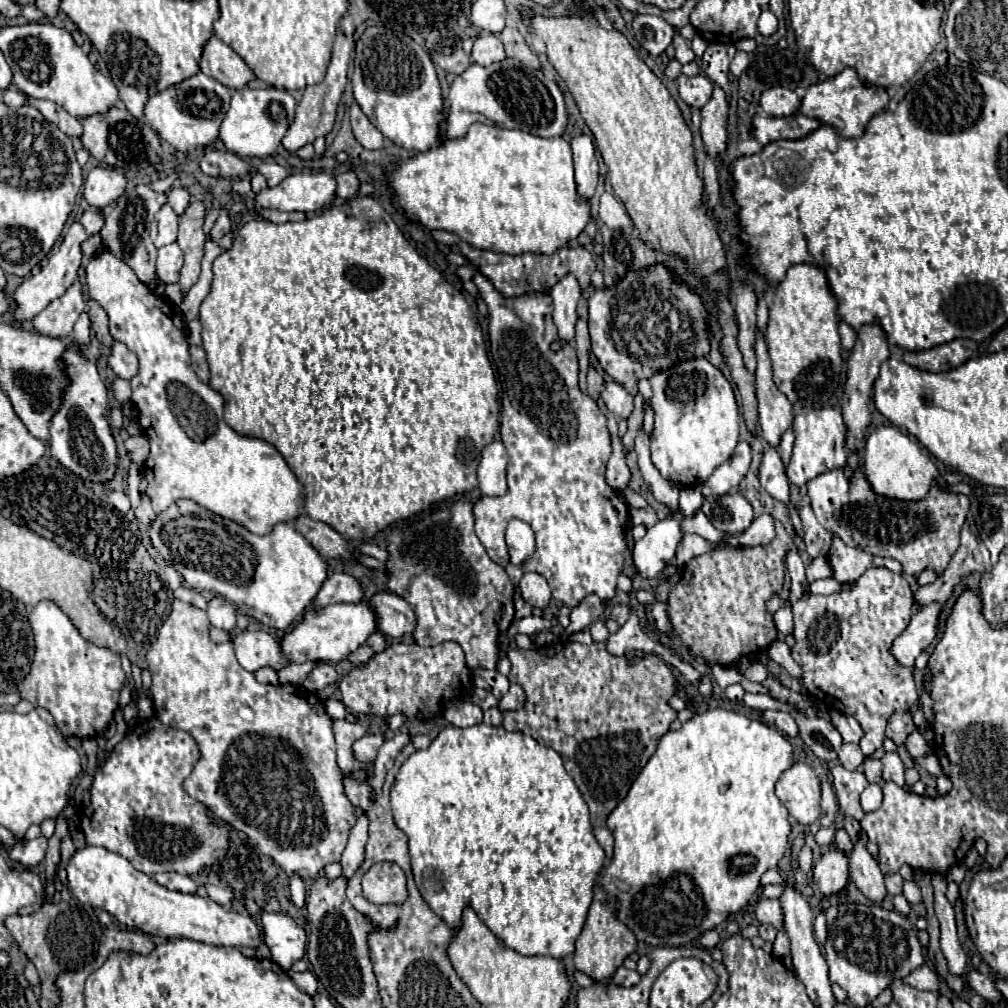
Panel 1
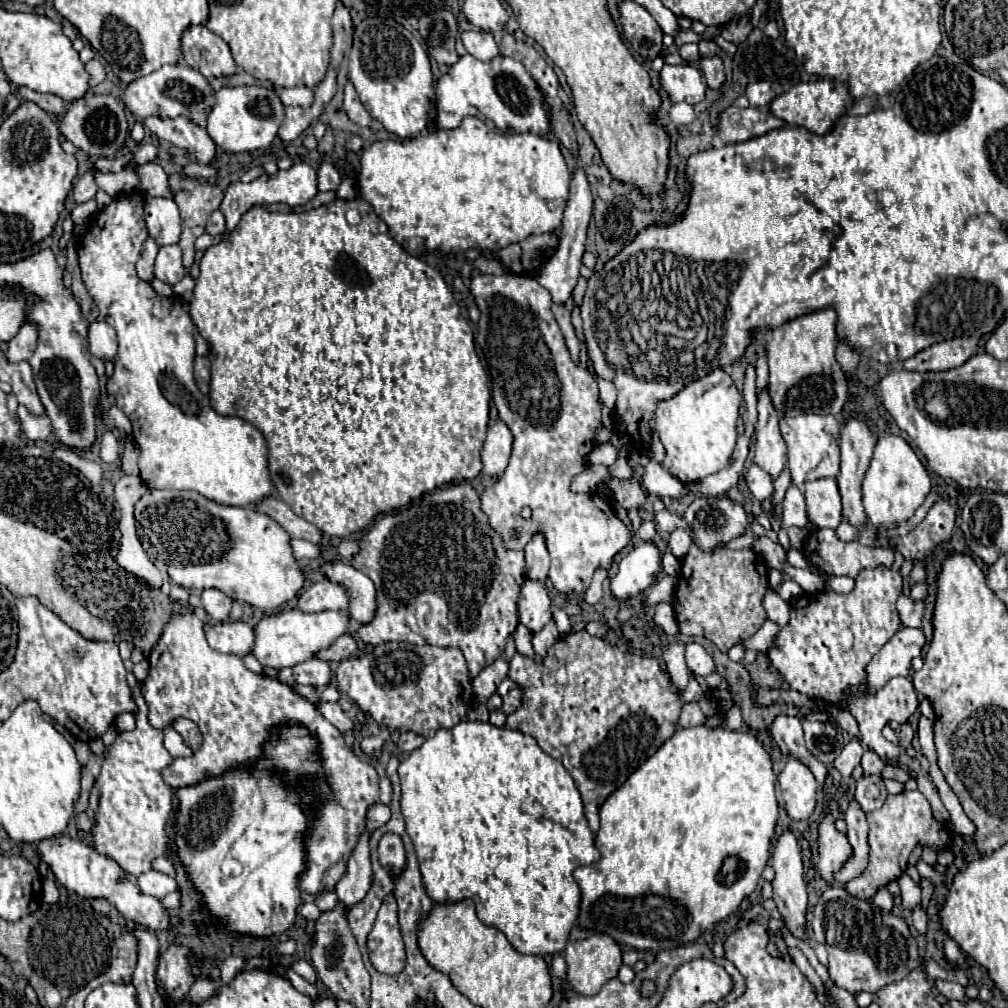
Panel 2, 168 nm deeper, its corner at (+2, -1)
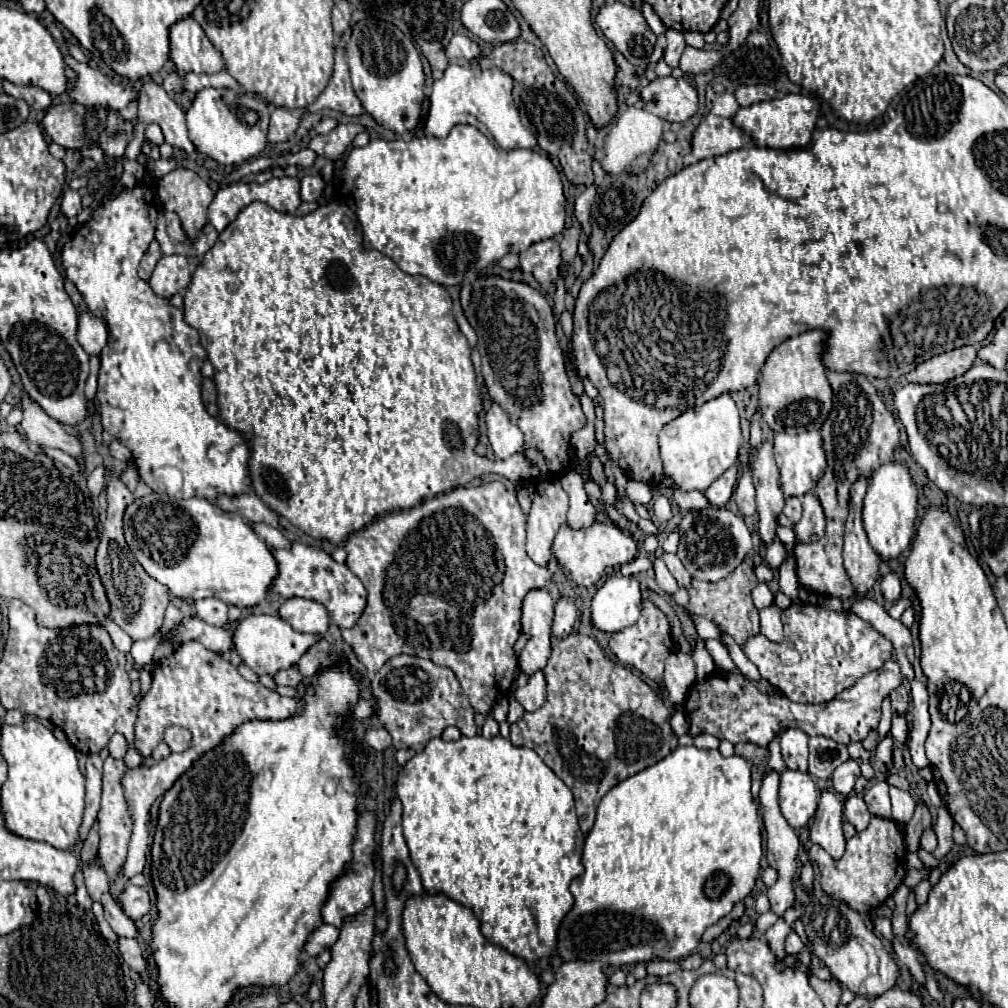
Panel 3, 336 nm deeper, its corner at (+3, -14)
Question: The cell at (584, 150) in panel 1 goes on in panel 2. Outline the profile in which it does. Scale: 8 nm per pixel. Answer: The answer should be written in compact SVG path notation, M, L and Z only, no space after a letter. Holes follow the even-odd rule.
M578 167L572 173L572 183L570 183L570 199L568 199L568 207L564 211L564 221L562 221L562 231L564 235L560 237L560 247L558 251L544 263L540 275L538 275L538 283L542 287L546 287L552 295L552 301L556 305L566 305L568 299L572 297L572 291L578 283L580 277L580 267L582 267L582 255L584 255L584 243L586 243L586 229L592 217L592 191L590 191L590 183L588 183L588 175L586 169Z

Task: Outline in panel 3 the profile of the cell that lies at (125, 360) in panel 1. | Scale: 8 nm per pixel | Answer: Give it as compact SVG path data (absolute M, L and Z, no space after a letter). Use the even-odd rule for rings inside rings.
M91 312L79 314L79 326L77 326L77 340L83 346L83 350L89 356L99 356L103 346L107 344L107 328L105 322Z

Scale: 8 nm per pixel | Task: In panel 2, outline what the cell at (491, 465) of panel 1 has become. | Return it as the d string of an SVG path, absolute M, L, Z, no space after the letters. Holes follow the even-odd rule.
M496 421L490 429L488 429L488 437L482 445L482 473L486 477L500 477L508 465L510 459L510 451L512 451L512 435L510 429L502 423Z

